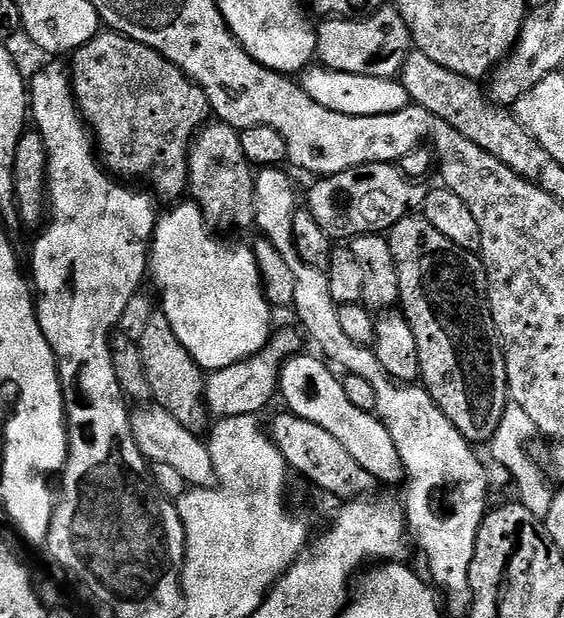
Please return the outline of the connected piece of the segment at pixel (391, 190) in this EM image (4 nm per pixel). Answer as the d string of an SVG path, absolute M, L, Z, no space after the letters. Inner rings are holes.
M391 162L364 163L337 174L325 174L317 177L313 182L316 183L308 194L306 209L312 213L314 220L318 220L322 232L326 232L333 240L351 240L361 238L363 234L378 234L387 231L394 224L398 224L398 220L402 220L417 208L423 207L424 198L429 192L427 185L424 186L419 181L407 178L399 165Z

